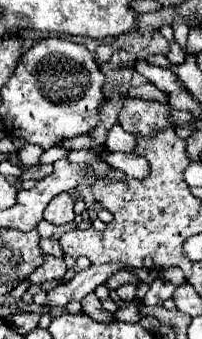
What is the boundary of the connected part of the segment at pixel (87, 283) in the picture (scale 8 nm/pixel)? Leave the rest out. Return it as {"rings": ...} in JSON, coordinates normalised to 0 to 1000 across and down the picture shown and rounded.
{"rings":[[[520,776],[520,782],[450,782],[421,799],[391,799],[342,835],[312,835],[243,858],[243,906],[322,906],[342,888],[401,888],[421,870],[460,864],[490,841],[530,829],[530,817],[589,794],[619,794],[579,776]]]}

